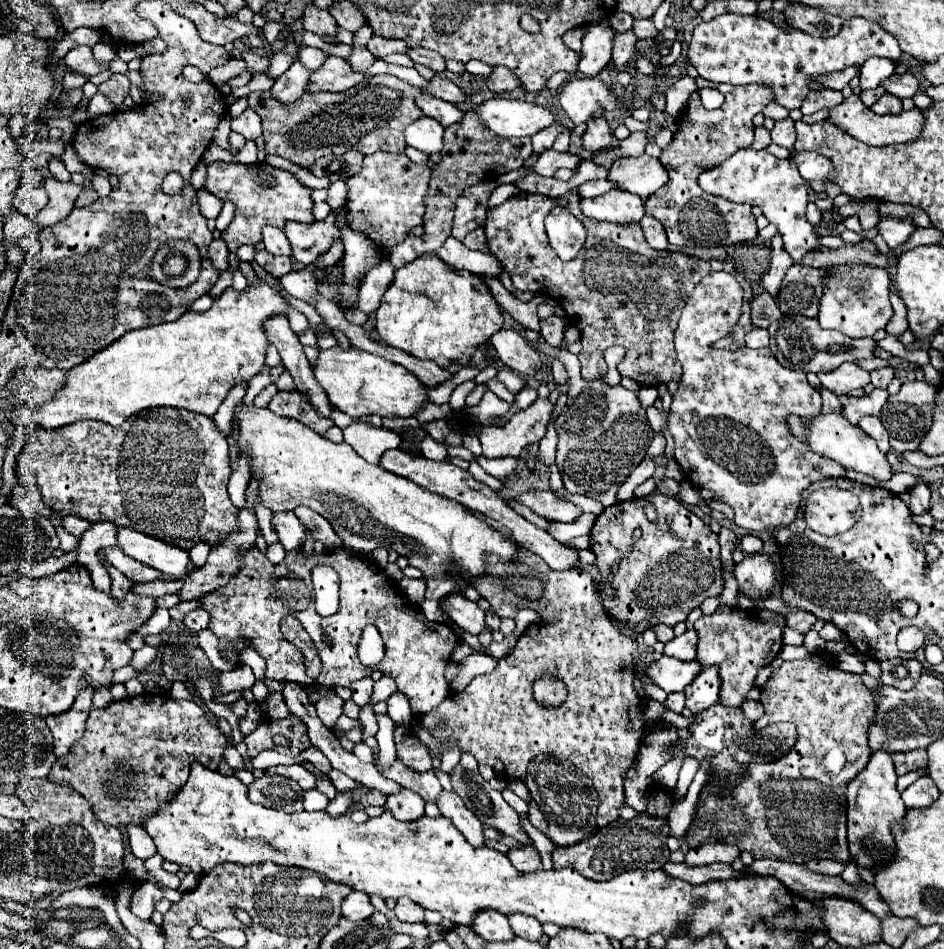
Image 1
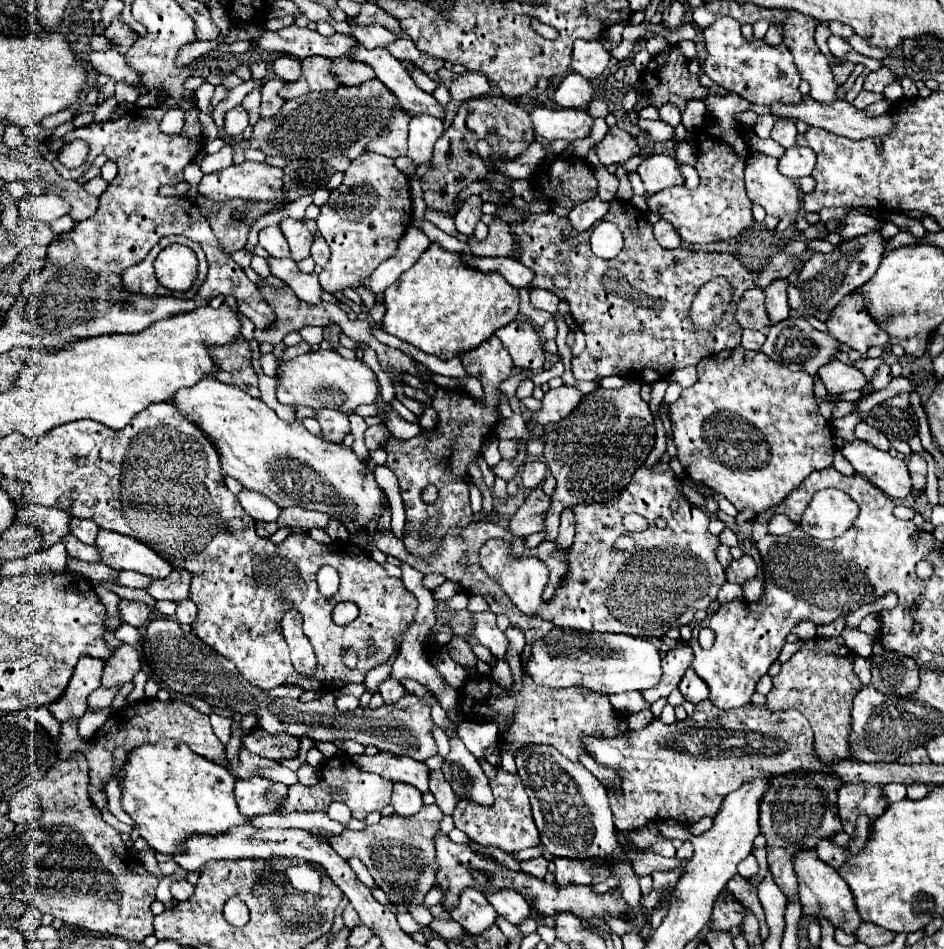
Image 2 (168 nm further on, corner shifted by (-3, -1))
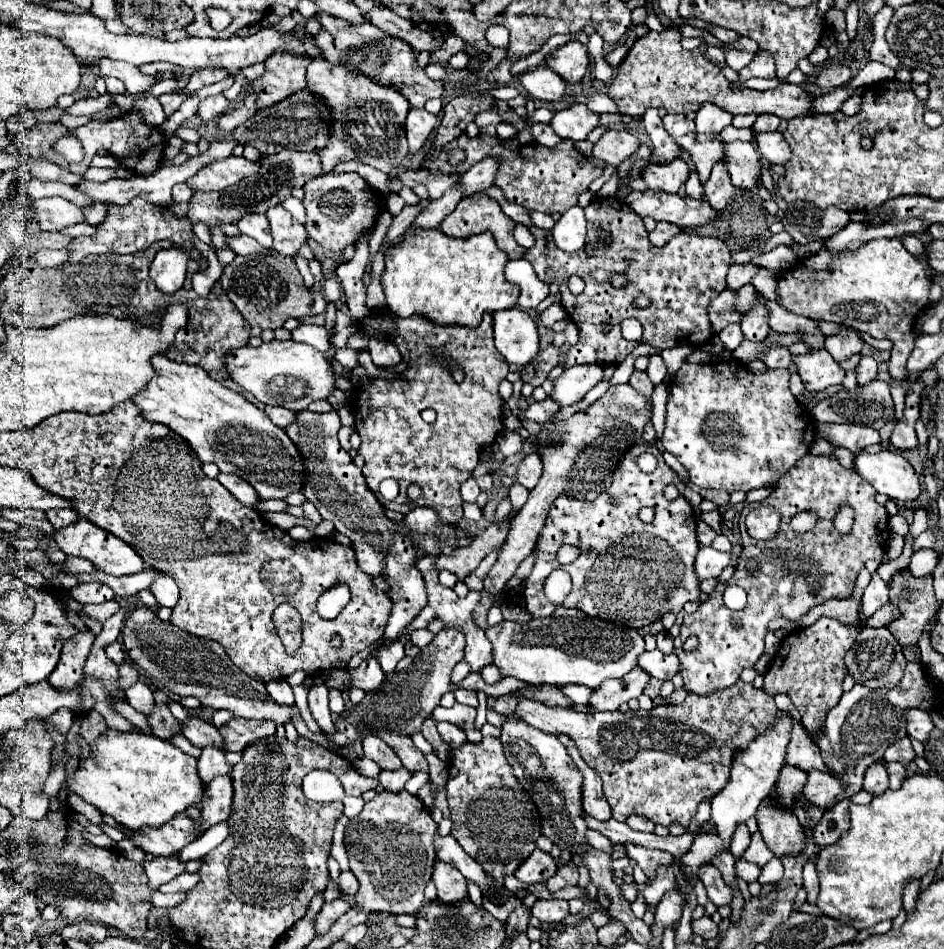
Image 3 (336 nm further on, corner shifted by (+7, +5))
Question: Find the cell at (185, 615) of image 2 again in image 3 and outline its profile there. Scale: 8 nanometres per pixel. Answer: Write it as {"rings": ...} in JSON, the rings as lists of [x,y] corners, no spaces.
{"rings":[[[164,573],[156,577],[156,581],[154,581],[154,585],[150,587],[150,591],[152,591],[154,597],[158,599],[158,605],[170,607],[170,609],[178,603],[178,597],[180,597],[174,579],[168,577],[168,575],[164,575]]]}

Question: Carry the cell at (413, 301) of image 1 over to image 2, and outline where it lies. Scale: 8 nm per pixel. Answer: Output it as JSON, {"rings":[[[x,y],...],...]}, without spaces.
{"rings":[[[432,243],[414,267],[384,291],[386,315],[382,323],[386,333],[448,361],[478,347],[494,331],[514,321],[518,303],[518,289],[508,285],[502,275],[476,271],[460,259],[460,253],[450,253],[440,243]]]}

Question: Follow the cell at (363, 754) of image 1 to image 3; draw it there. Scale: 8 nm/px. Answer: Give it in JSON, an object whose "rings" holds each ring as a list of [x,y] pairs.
{"rings":[[[324,683],[320,685],[314,685],[310,687],[310,695],[308,695],[308,703],[310,703],[310,711],[312,711],[312,717],[316,719],[316,723],[320,725],[320,729],[324,733],[336,733],[336,725],[332,721],[332,715],[330,715],[330,709],[328,709],[328,689]]]}

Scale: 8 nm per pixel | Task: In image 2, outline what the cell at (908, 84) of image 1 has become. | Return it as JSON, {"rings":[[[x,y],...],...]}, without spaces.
{"rings":[[[882,67],[882,69],[878,69],[878,71],[870,71],[870,73],[868,73],[868,77],[864,79],[864,89],[872,91],[872,93],[882,93],[884,87],[886,87],[890,81],[894,81],[894,79],[896,79],[896,75],[894,75],[890,69]]]}

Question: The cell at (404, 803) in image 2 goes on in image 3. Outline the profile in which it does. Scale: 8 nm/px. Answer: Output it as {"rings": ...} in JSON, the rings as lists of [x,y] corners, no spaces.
{"rings":[[[404,767],[402,769],[396,769],[396,771],[382,771],[378,781],[380,785],[390,791],[390,793],[400,793],[406,785],[406,781],[412,777],[412,773],[408,773]]]}

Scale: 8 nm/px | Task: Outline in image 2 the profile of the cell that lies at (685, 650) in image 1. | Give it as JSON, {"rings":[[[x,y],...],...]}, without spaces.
{"rings":[[[682,643],[678,649],[668,651],[668,655],[662,659],[662,679],[656,687],[642,691],[642,697],[648,705],[658,701],[660,697],[668,697],[670,691],[674,691],[684,675],[684,671],[692,663],[692,647],[690,643]]]}

